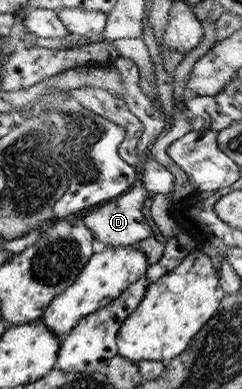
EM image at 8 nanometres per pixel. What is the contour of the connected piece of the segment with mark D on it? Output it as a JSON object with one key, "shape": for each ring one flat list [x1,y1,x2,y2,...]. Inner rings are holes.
{"shape":[[139,184,129,188,129,191,122,193,117,201,107,201,105,205,97,206,91,214,85,214,85,224,91,228,97,241,101,241,105,248,112,245,136,245,139,241,153,235,153,229,149,219,145,217,143,201,147,199,147,186]]}

